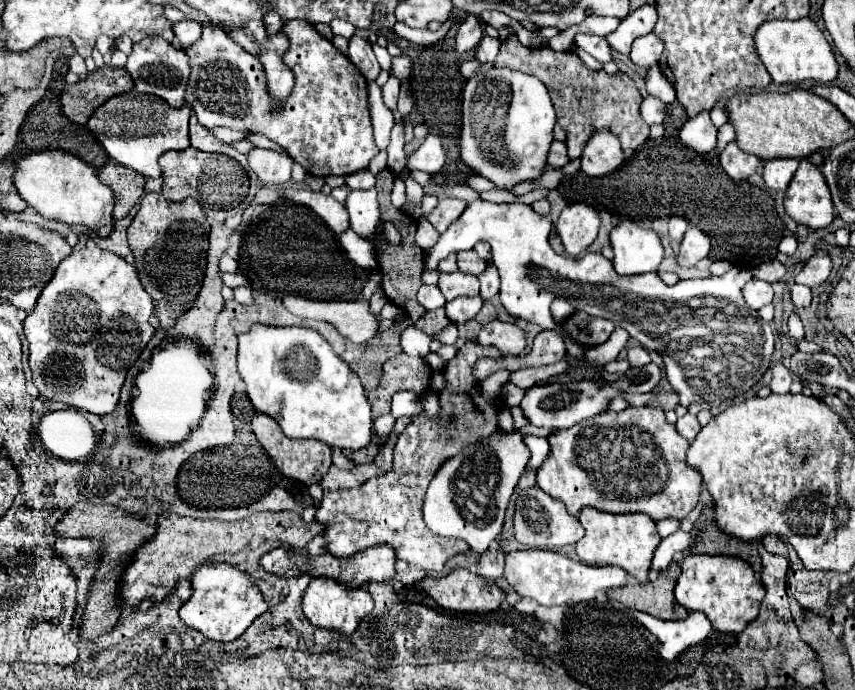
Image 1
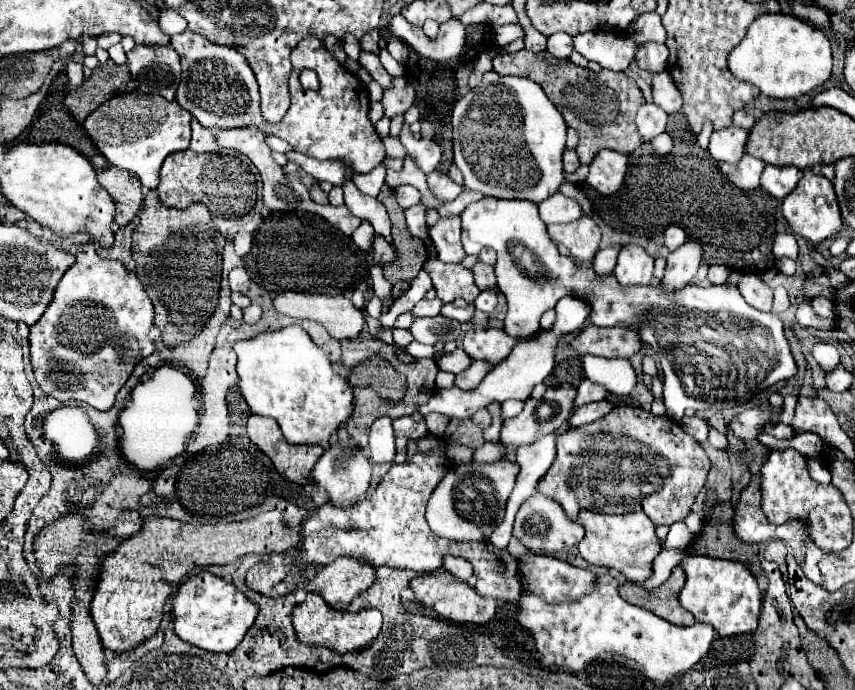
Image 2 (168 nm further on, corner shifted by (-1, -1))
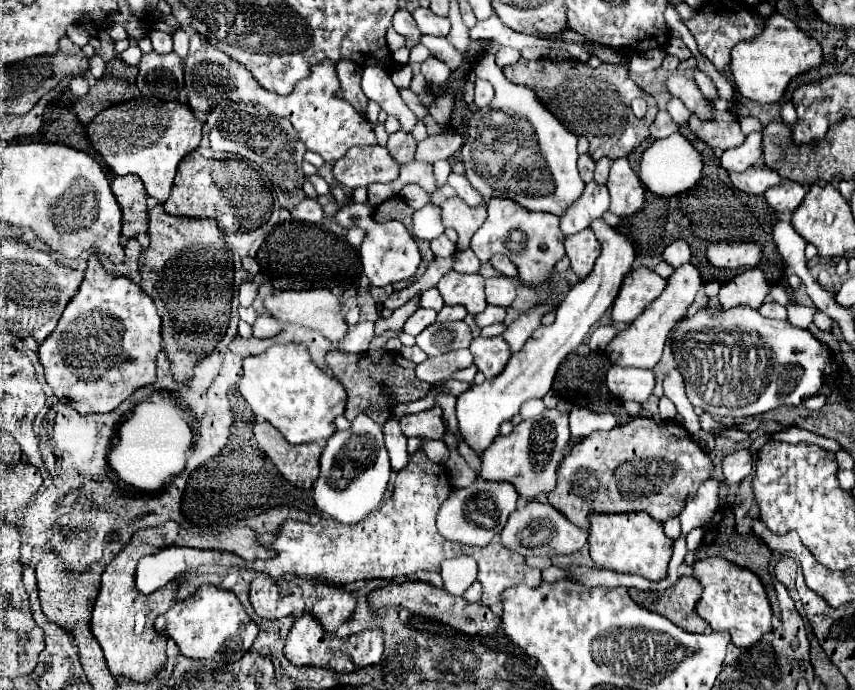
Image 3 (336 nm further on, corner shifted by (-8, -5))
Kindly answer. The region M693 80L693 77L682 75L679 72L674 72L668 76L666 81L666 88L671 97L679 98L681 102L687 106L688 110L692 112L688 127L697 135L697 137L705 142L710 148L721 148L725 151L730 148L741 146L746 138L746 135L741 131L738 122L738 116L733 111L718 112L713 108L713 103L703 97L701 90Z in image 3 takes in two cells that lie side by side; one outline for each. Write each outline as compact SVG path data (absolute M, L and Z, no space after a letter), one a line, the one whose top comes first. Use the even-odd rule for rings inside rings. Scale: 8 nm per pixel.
M674 72L668 76L666 88L671 97L679 98L692 114L702 121L714 120L713 103L703 97L693 77Z
M714 111L714 120L702 121L692 114L688 127L710 148L725 151L741 146L746 135L741 131L738 116L733 111Z

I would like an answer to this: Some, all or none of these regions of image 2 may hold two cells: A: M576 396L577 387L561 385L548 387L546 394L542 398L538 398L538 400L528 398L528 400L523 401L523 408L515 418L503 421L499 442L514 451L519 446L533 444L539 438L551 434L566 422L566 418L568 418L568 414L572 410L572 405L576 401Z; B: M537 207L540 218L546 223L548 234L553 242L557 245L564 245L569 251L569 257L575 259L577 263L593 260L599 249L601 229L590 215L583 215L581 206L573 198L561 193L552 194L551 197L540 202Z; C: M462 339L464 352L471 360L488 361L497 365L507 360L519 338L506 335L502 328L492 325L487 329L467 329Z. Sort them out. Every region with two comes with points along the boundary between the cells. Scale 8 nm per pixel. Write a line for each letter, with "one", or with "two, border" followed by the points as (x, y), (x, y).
A: one
B: two, border (582, 215), (572, 221), (555, 222), (547, 225)
C: one

